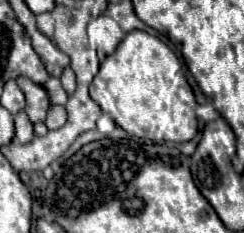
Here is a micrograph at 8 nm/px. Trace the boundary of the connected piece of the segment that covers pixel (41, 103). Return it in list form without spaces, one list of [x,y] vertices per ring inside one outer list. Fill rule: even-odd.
[[[19,76],[19,78],[17,78],[17,86],[21,88],[21,92],[23,92],[25,98],[27,98],[25,112],[27,112],[27,116],[31,118],[31,122],[33,122],[33,124],[45,122],[47,110],[49,110],[49,106],[51,106],[45,88],[43,88],[41,84],[33,84],[33,82],[31,82],[29,78],[25,78],[25,76]]]

